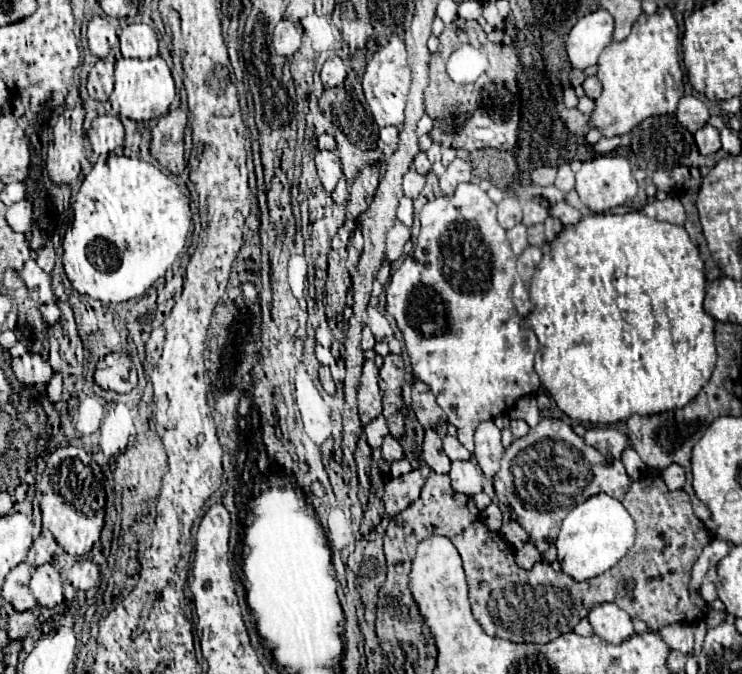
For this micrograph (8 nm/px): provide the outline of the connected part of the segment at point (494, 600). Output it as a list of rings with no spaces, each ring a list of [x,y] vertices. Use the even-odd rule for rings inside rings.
[[[648,474],[630,484],[622,506],[636,522],[636,542],[614,568],[586,582],[576,582],[564,572],[554,572],[554,568],[544,562],[536,562],[528,572],[518,568],[508,542],[498,532],[490,532],[480,520],[456,534],[452,544],[464,562],[472,614],[484,632],[518,644],[546,644],[560,634],[572,632],[576,622],[600,602],[616,602],[630,616],[644,620],[652,630],[676,622],[698,624],[704,612],[690,596],[690,578],[694,562],[704,546],[712,542],[712,536],[706,526],[694,518],[690,496],[684,490],[670,492],[660,474]]]

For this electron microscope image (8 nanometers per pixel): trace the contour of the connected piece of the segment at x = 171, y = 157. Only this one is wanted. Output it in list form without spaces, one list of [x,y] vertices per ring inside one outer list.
[[[180,108],[170,110],[160,116],[158,124],[152,128],[150,154],[172,174],[182,174],[186,168],[184,157],[184,128],[186,128],[186,112]]]

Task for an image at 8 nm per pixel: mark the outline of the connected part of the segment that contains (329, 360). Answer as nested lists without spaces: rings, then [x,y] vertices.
[[[316,344],[315,355],[318,361],[323,365],[328,366],[331,371],[333,370],[333,367],[336,366],[336,359],[331,354],[330,349],[324,348],[323,346]]]

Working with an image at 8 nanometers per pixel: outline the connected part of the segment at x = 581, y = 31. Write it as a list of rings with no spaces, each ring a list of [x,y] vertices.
[[[596,10],[576,22],[566,40],[570,64],[584,70],[596,64],[600,52],[612,42],[614,18],[606,10]]]

